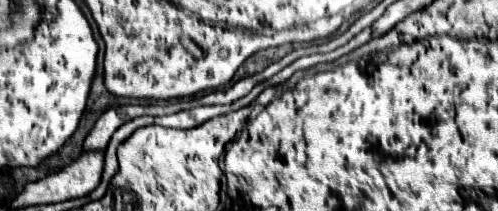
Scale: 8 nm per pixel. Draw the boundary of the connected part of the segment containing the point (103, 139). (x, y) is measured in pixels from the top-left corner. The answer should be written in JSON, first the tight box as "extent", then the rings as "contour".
{"extent":[85,110,129,150],"contour":[[[107,110],[101,114],[101,118],[97,120],[95,128],[91,130],[91,134],[85,138],[85,150],[105,150],[113,132],[123,126],[125,122],[129,122],[129,118],[121,112],[121,110]]]}

